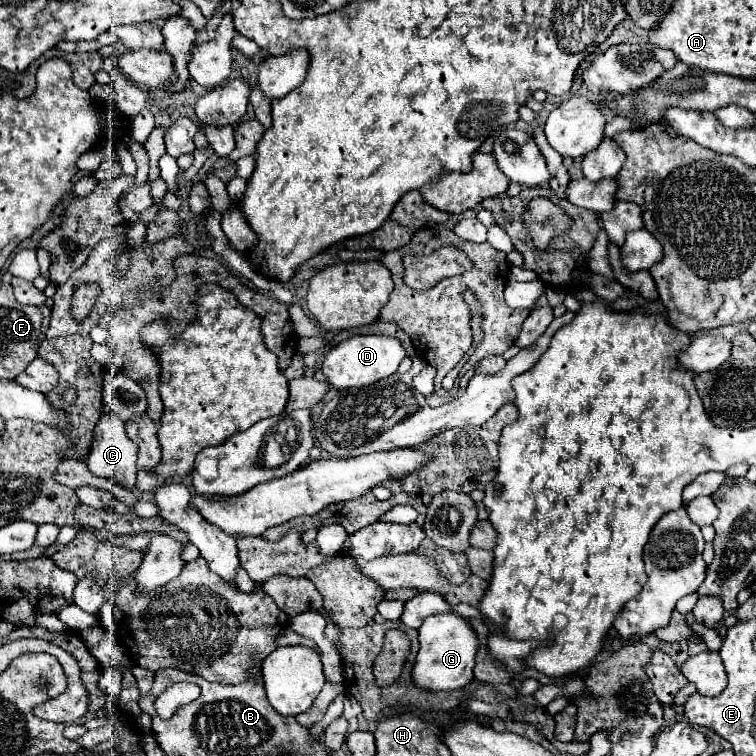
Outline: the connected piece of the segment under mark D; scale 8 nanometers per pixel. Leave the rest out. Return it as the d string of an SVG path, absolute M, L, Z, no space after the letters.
M380 334L352 336L328 352L328 356L322 364L322 372L328 378L328 382L338 390L362 388L362 386L370 386L370 384L394 374L398 370L400 362L404 360L404 356L406 356L406 350L392 336L380 336Z

